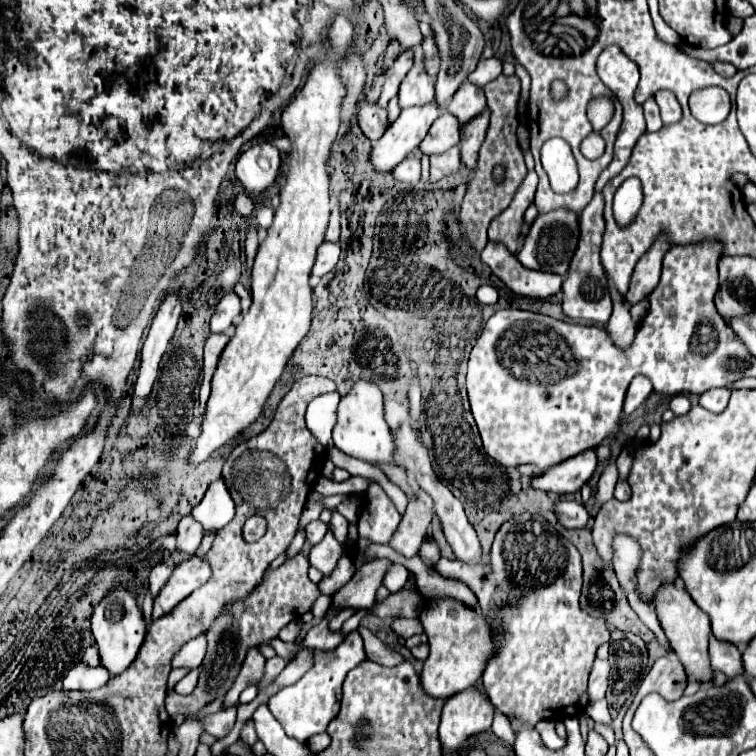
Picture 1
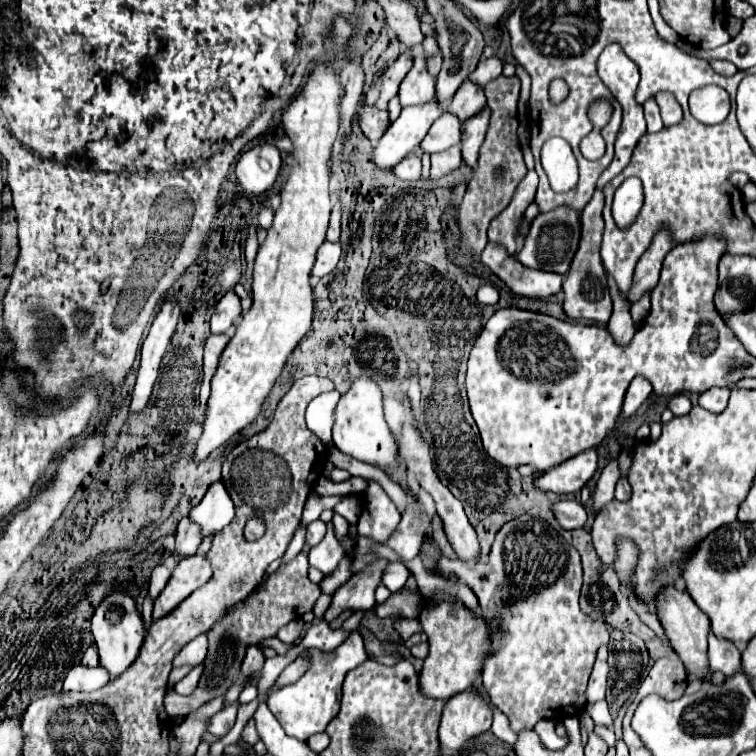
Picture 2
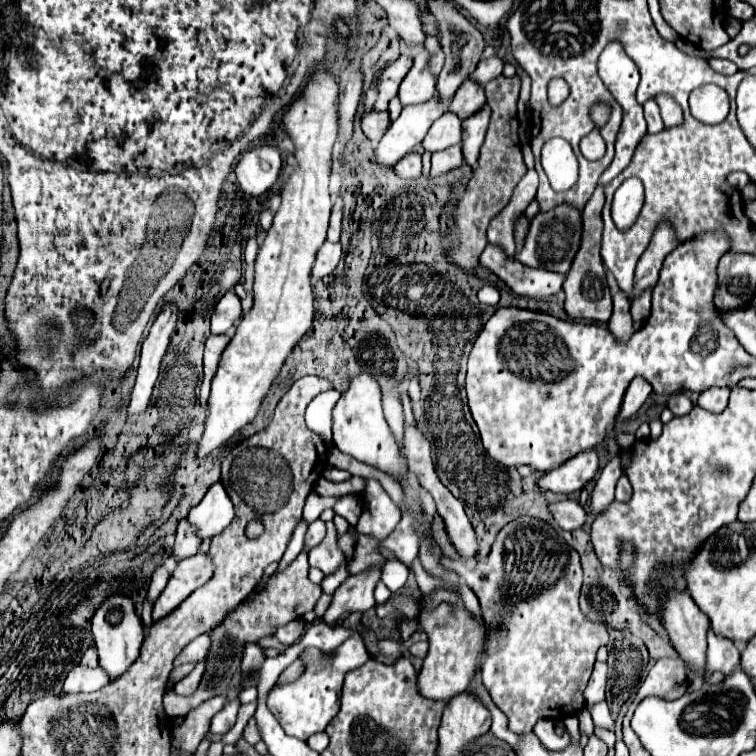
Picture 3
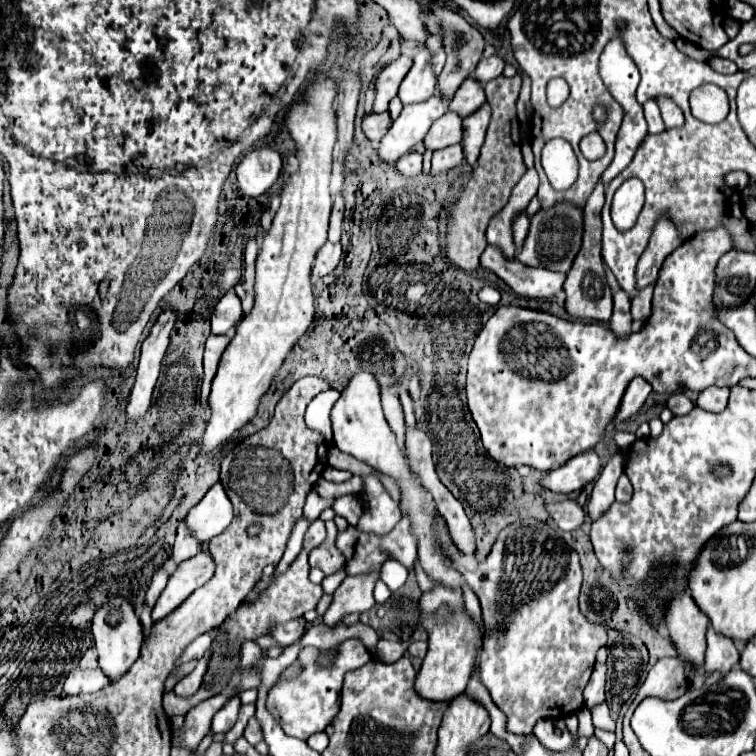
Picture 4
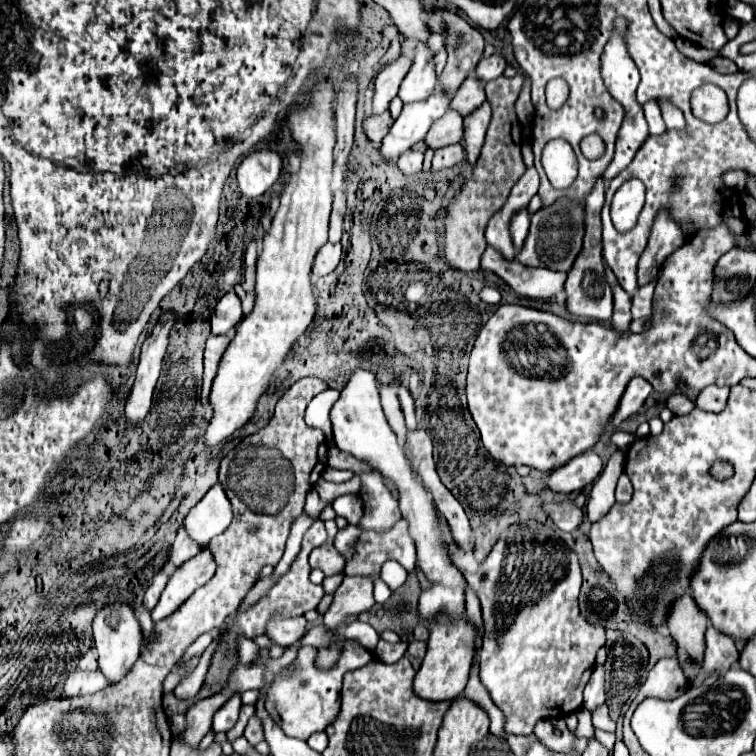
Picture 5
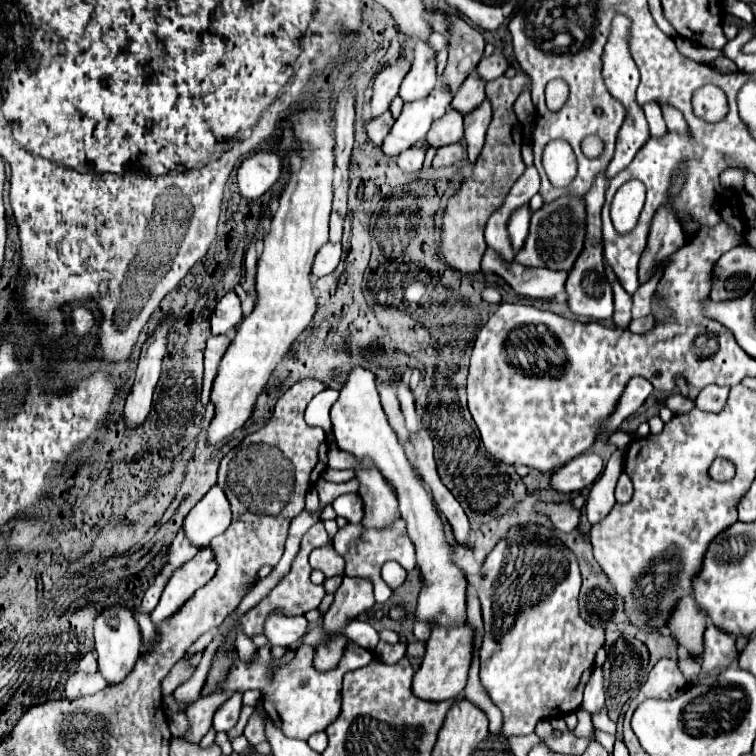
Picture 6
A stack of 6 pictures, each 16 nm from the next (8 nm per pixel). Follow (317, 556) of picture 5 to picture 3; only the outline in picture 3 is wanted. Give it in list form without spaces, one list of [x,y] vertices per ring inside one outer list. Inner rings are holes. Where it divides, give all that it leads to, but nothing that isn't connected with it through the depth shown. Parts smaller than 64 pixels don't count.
[[[326,522],[326,526],[328,526],[326,538],[318,546],[314,546],[308,556],[310,556],[310,566],[322,570],[328,576],[328,574],[332,574],[340,566],[340,562],[344,560],[344,552],[338,546],[334,524]]]

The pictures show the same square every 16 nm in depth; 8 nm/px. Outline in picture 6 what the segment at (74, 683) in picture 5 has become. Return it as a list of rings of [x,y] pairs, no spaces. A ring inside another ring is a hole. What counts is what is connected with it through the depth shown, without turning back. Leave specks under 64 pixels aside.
[[[76,670],[68,678],[64,692],[66,692],[66,698],[78,698],[78,696],[86,696],[86,694],[96,694],[106,686],[108,686],[108,682],[104,680],[104,676],[100,676],[100,672],[88,674],[88,672]]]

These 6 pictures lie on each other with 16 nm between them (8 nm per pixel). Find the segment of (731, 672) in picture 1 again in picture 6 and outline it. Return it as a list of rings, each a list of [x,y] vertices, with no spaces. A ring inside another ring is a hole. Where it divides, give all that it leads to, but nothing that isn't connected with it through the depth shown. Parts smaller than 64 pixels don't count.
[[[708,622],[706,634],[704,634],[704,654],[702,654],[702,672],[712,672],[716,668],[724,670],[738,658],[736,652],[736,640],[714,628],[712,622]]]

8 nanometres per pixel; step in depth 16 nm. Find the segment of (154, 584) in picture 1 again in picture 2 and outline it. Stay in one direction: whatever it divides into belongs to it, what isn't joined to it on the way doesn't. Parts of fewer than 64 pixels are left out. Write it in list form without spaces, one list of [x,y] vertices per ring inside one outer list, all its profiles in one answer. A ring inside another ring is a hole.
[[[160,564],[160,566],[156,566],[156,568],[152,570],[152,574],[150,574],[150,596],[152,596],[152,598],[156,598],[156,596],[160,594],[160,590],[166,586],[170,574],[172,574],[172,572],[170,572],[164,564]]]

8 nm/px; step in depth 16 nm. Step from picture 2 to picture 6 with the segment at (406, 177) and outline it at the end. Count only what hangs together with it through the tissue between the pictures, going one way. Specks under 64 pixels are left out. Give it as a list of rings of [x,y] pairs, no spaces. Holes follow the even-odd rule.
[[[418,146],[406,150],[404,154],[398,156],[398,166],[400,166],[406,174],[422,170],[422,162],[424,162],[424,148],[418,148]]]

